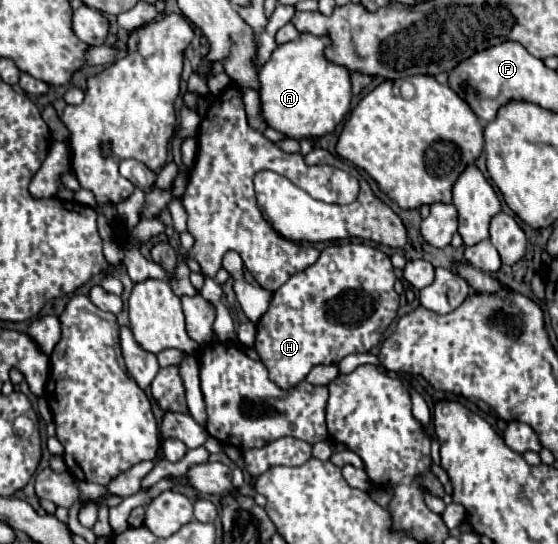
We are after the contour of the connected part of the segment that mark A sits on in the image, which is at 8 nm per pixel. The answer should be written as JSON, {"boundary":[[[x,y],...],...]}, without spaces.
{"boundary":[[[300,34],[298,42],[286,42],[280,44],[270,60],[260,68],[260,100],[262,100],[262,114],[270,128],[276,128],[278,132],[286,134],[288,138],[300,140],[300,138],[318,138],[328,132],[332,132],[342,118],[350,110],[352,100],[352,84],[350,84],[350,72],[348,68],[330,62],[324,56],[324,50],[330,46],[328,36],[314,36],[314,34]]]}

